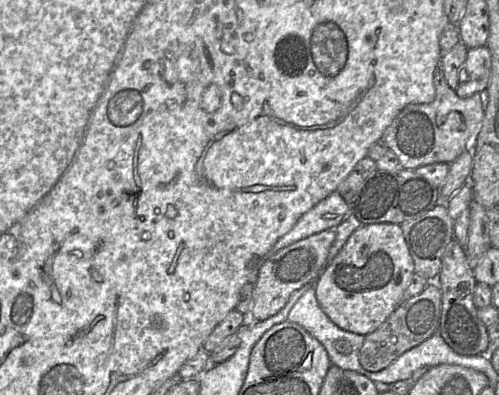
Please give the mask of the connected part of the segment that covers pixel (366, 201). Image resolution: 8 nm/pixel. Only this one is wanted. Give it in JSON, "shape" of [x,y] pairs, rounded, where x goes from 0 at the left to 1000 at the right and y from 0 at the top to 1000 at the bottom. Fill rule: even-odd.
{"shape":[[[756,428],[731,461],[723,484],[703,509],[701,539],[725,570],[786,565],[802,570],[810,559],[836,552],[874,519],[882,478],[866,468],[830,428],[804,428],[800,433],[762,433]]]}

